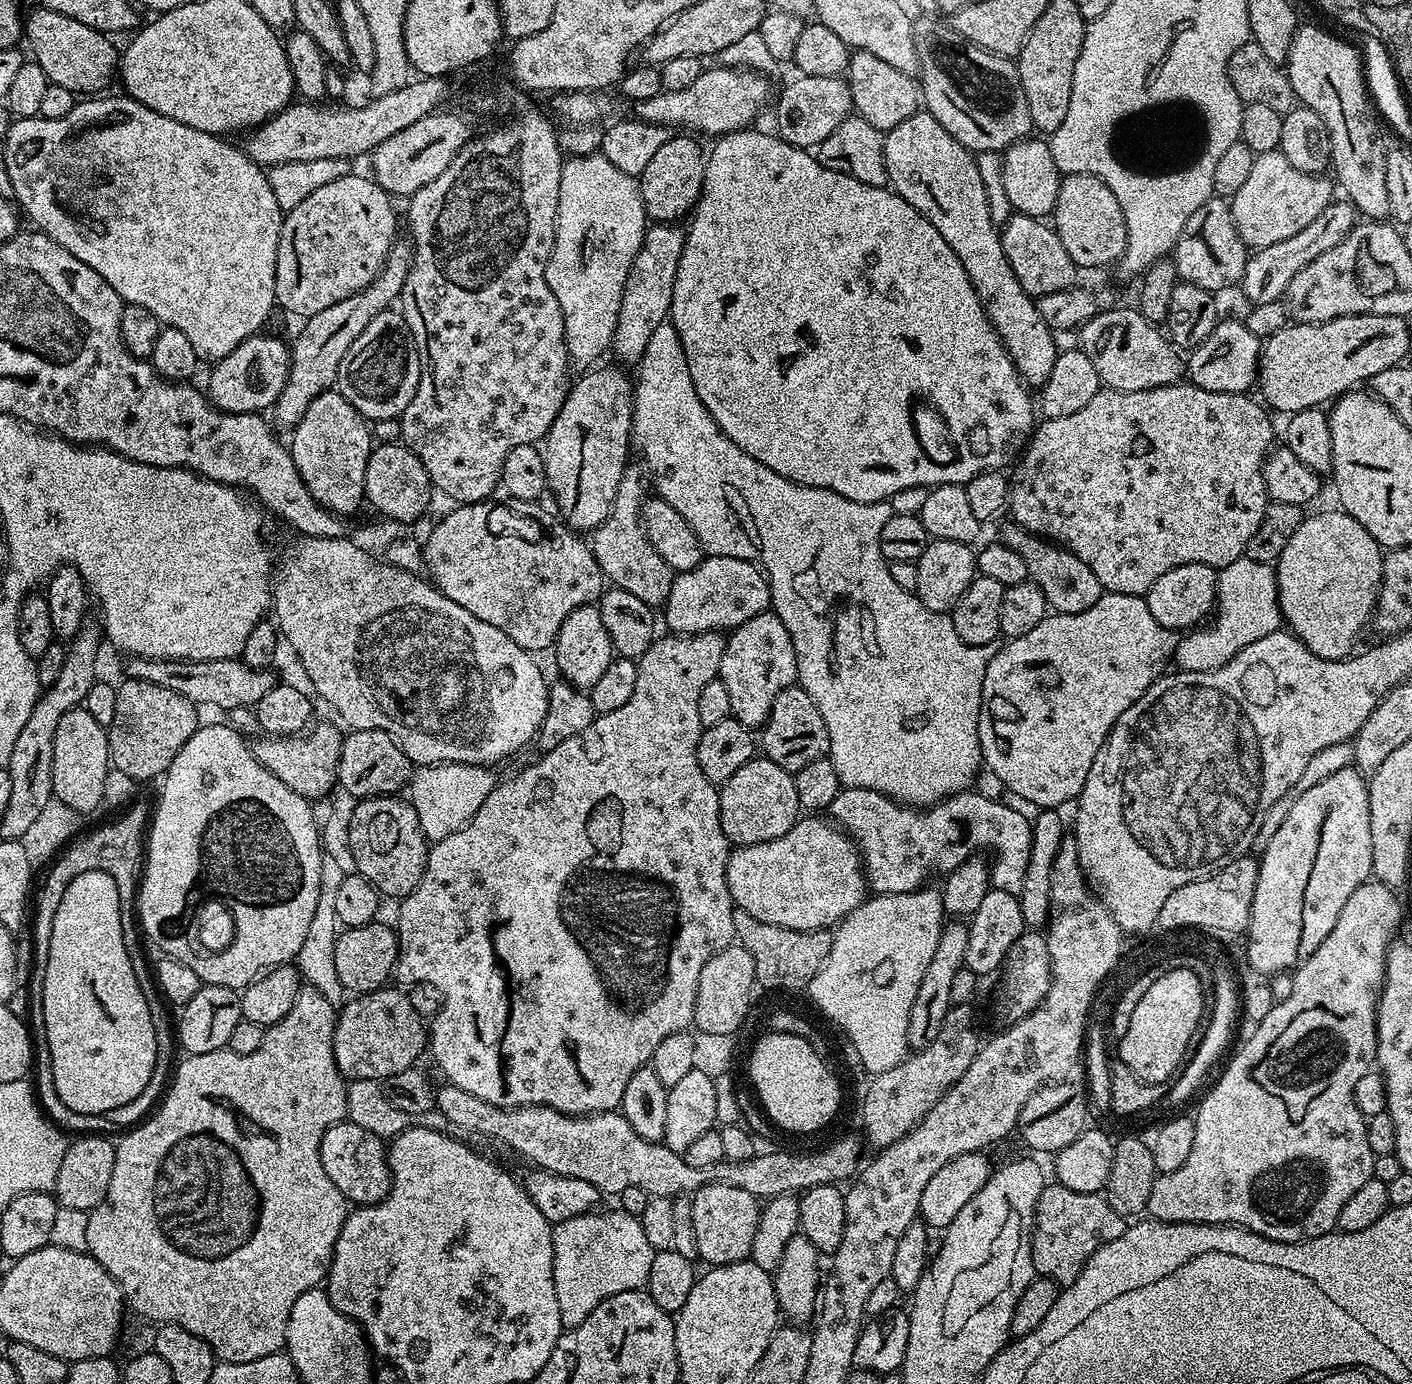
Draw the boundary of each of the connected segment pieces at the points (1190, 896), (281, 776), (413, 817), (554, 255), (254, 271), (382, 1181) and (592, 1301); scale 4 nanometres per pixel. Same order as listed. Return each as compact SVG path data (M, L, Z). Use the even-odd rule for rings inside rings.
M1251 855L1239 856L1234 862L1230 862L1225 868L1219 868L1216 872L1212 873L1210 876L1204 877L1203 880L1195 880L1192 884L1187 884L1182 886L1178 890L1174 890L1174 894L1170 894L1170 898L1166 898L1166 903L1162 905L1162 914L1158 914L1156 919L1157 925L1162 929L1164 928L1174 928L1173 930L1205 930L1204 928L1209 928L1212 932L1240 932L1243 933L1248 927L1250 918L1252 917L1252 903L1254 902L1254 890L1256 889L1256 879L1260 873L1259 863L1253 859Z
M326 722L315 724L307 731L289 736L281 736L271 740L269 737L262 736L260 740L253 741L251 745L252 753L255 754L256 761L264 768L270 770L280 782L285 782L290 790L309 800L317 800L329 795L337 785L337 764L340 761L341 742L343 733L332 724Z
M390 795L370 796L361 799L353 811L353 817L350 818L348 840L349 848L354 854L356 872L361 876L365 876L376 887L376 891L385 897L396 896L395 898L403 898L418 886L428 861L430 844L424 838L424 832L418 822L418 814L413 810L411 803L407 799L396 799L400 798Z
M603 154L573 156L565 159L564 165L562 166L562 182L560 183L560 189L558 190L556 241L554 242L554 250L550 254L548 265L546 266L546 282L550 282L550 290L554 290L554 298L558 298L558 306L562 306L564 325L566 326L568 355L573 365L595 365L597 361L599 361L596 359L598 359L603 352L607 353L609 349L611 349L612 339L614 338L614 330L618 326L618 306L622 306L622 290L626 286L626 278L630 274L630 266L634 262L634 258L638 254L638 250L644 241L645 231L646 217L644 215L644 203L642 202L642 194L640 193L640 185L637 177L626 174L622 170L618 170L618 166L614 166L614 162L610 162L605 156L603 156Z
M112 94L81 99L65 117L57 120L39 115L16 118L9 123L8 131L2 136L2 158L6 162L6 174L10 178L15 203L23 215L25 212L36 223L33 225L39 231L47 234L58 246L70 250L74 258L86 262L90 270L102 274L102 278L114 286L125 304L142 306L150 310L161 325L182 330L190 346L194 346L197 361L215 362L226 358L226 354L230 354L230 350L237 348L244 339L257 335L263 329L260 327L267 322L276 304L276 255L285 209L278 206L278 198L274 198L274 190L270 190L265 169L255 164L245 151L231 148L227 139L194 130L194 126L186 126L182 122L174 122L174 118L166 118L142 106L142 102L133 100L127 94L108 95Z
M349 1122L330 1126L330 1130L322 1134L320 1157L330 1182L334 1182L334 1186L342 1190L345 1200L353 1205L376 1204L388 1197L392 1188L392 1171L388 1169L386 1144L368 1130Z
M593 1210L555 1225L554 1290L558 1294L558 1314L565 1329L576 1328L606 1298L635 1292L648 1283L654 1250L646 1242L639 1219L623 1210Z

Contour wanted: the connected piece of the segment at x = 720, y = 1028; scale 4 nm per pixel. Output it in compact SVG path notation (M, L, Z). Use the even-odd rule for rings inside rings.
M733 946L714 954L714 958L710 958L706 966L702 966L702 978L698 978L695 1027L706 1035L731 1037L731 1032L736 1032L743 1026L744 1015L752 1004L752 988L756 987L754 958L750 958L745 948Z

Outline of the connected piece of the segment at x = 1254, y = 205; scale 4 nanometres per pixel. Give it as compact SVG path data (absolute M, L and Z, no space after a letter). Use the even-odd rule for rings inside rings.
M1279 150L1259 153L1254 166L1250 166L1246 182L1238 189L1238 194L1230 198L1234 226L1249 249L1274 246L1274 242L1282 242L1290 238L1290 234L1298 234L1298 230L1310 226L1310 222L1314 222L1314 218L1318 218L1334 199L1333 181L1322 177L1294 170Z

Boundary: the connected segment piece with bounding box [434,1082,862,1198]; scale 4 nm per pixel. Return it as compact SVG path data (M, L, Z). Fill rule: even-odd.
M444 1082L441 1085L435 1089L434 1108L444 1115L446 1123L464 1132L477 1132L488 1140L501 1140L506 1147L525 1156L537 1169L582 1178L582 1182L590 1182L590 1186L602 1194L618 1194L630 1186L639 1186L648 1196L675 1198L695 1194L707 1184L725 1184L738 1186L738 1190L746 1190L746 1194L757 1198L791 1196L803 1194L814 1186L843 1185L862 1167L859 1135L836 1140L817 1152L761 1151L749 1160L724 1159L714 1162L714 1166L690 1166L681 1153L670 1150L664 1143L634 1134L634 1126L630 1126L624 1115L616 1110L572 1116L569 1112L537 1104L525 1108L503 1108L482 1102L482 1098L466 1094L466 1090L453 1084Z

